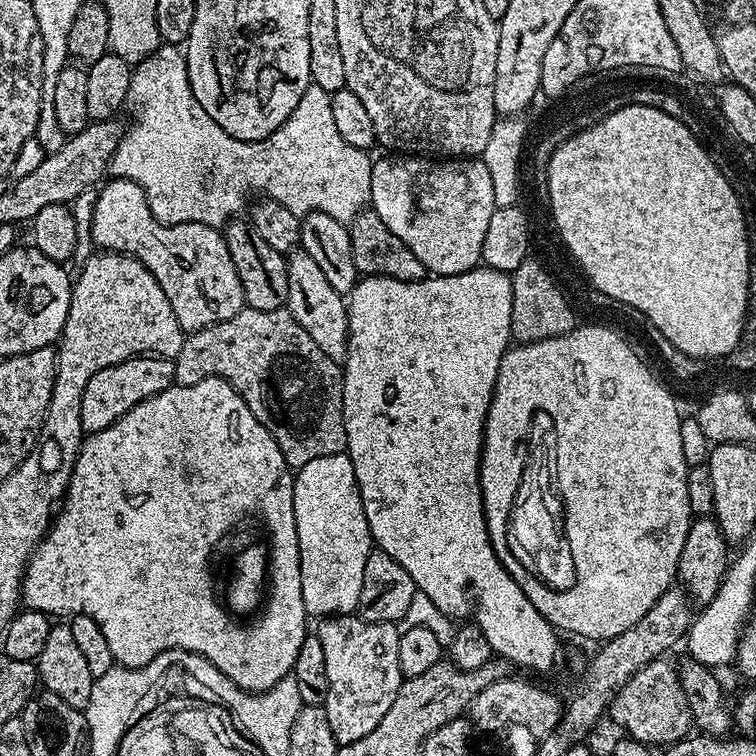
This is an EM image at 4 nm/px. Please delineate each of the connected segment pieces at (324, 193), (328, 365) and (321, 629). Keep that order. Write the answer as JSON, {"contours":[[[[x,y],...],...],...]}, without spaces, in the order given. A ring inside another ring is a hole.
{"contours":[[[[160,46],[151,56],[135,65],[134,76],[137,81],[156,76],[150,88],[154,106],[150,110],[143,110],[148,121],[138,120],[129,134],[127,131],[121,139],[120,150],[114,157],[114,168],[120,171],[117,173],[121,177],[140,181],[148,196],[148,205],[161,224],[198,222],[223,225],[226,217],[232,214],[227,212],[239,206],[244,183],[253,184],[256,188],[268,188],[267,195],[271,199],[282,202],[282,206],[297,214],[308,209],[319,210],[345,222],[350,222],[371,201],[373,157],[368,157],[369,153],[363,148],[350,146],[350,142],[342,138],[334,122],[332,93],[322,90],[322,86],[309,84],[284,125],[265,140],[249,143],[248,152],[244,152],[245,141],[235,140],[226,134],[226,130],[222,130],[222,126],[218,126],[218,122],[214,122],[214,118],[210,118],[210,114],[198,106],[198,98],[194,98],[188,81],[188,61],[179,47]]],[[[245,306],[233,317],[219,320],[216,324],[185,335],[182,350],[178,350],[174,359],[175,383],[193,384],[211,376],[221,376],[224,380],[231,381],[240,397],[250,406],[250,410],[270,421],[272,437],[278,442],[289,468],[295,470],[306,466],[306,462],[314,462],[314,458],[326,458],[326,454],[338,454],[347,449],[344,377],[341,365],[330,359],[318,346],[318,342],[314,342],[314,338],[310,338],[310,334],[302,330],[302,326],[287,307],[258,310]]],[[[359,615],[329,616],[321,619],[314,635],[322,642],[322,650],[326,654],[326,682],[330,682],[330,690],[322,705],[326,714],[326,722],[330,722],[330,734],[334,734],[337,745],[358,742],[358,738],[370,734],[378,722],[382,722],[386,710],[394,702],[398,694],[402,677],[398,666],[398,642],[400,635],[395,624],[370,622],[360,619]]]]}

